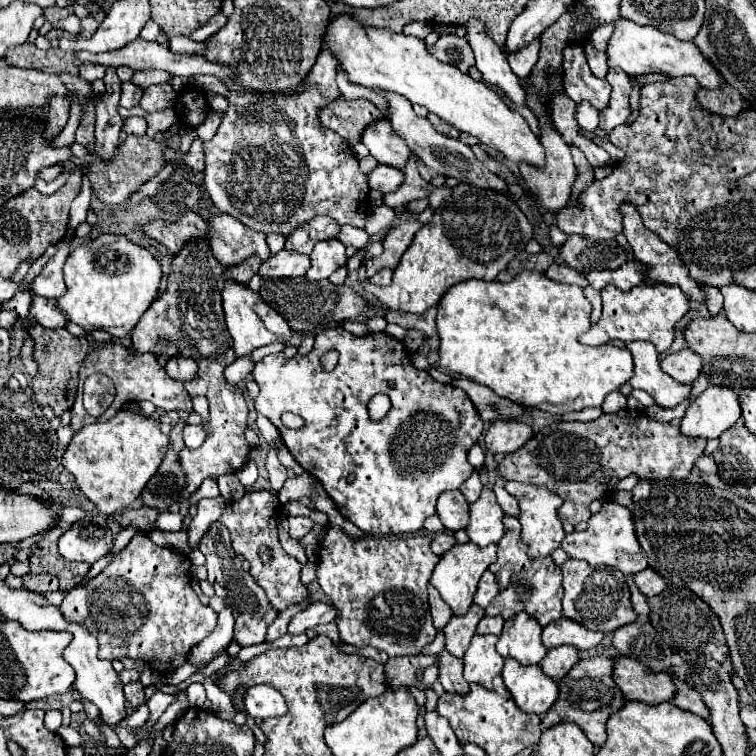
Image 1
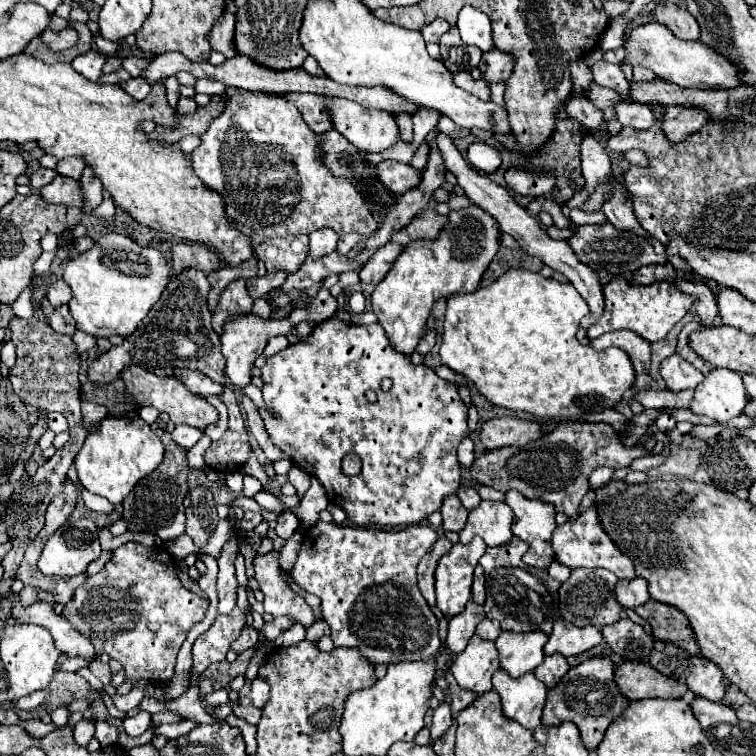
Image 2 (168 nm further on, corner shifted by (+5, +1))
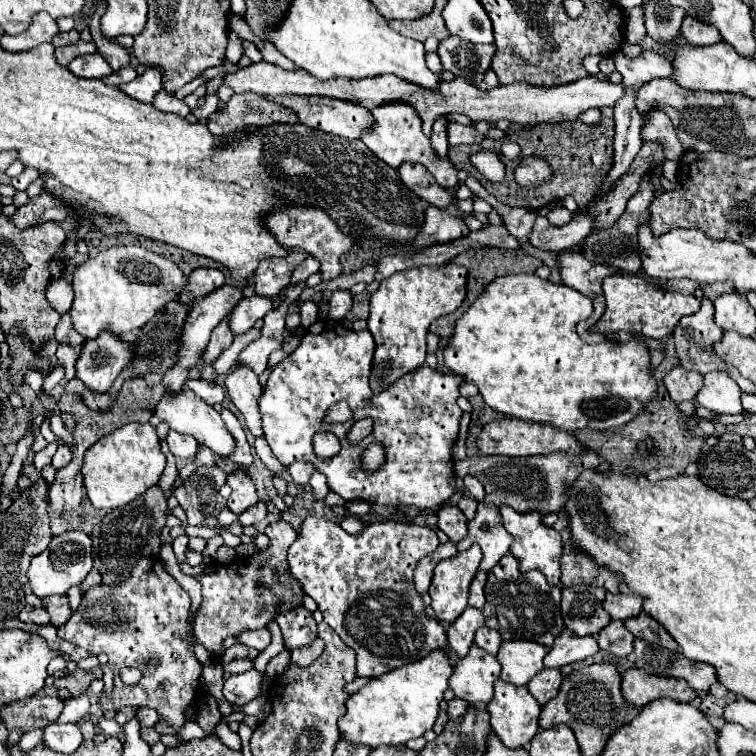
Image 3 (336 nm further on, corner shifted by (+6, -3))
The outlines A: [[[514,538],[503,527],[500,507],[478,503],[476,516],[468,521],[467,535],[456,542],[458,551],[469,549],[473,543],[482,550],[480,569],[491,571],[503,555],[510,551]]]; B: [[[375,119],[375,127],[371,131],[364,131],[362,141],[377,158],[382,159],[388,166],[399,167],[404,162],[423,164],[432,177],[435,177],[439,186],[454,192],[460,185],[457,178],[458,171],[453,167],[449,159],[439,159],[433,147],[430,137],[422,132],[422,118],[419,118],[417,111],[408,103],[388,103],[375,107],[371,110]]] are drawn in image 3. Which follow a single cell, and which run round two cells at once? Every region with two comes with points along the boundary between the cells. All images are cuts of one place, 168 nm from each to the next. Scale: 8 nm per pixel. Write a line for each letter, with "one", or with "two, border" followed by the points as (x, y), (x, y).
A: one
B: one

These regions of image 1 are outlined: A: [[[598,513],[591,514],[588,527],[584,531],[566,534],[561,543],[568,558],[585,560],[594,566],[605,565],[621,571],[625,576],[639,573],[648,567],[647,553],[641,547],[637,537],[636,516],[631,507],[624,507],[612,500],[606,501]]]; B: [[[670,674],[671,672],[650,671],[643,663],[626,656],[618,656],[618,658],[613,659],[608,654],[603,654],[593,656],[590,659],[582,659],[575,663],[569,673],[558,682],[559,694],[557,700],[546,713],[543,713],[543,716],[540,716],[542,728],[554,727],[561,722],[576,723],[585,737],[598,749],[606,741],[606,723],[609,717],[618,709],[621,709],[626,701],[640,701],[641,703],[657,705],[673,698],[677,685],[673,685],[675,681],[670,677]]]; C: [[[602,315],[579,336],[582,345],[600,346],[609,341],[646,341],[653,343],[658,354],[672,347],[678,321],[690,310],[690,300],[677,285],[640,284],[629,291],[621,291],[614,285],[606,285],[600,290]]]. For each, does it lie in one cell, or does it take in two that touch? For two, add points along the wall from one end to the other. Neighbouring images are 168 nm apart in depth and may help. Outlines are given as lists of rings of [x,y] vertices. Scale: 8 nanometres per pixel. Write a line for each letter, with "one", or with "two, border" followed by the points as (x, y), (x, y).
A: one
B: two, border (614, 659), (611, 678), (626, 700)
C: one

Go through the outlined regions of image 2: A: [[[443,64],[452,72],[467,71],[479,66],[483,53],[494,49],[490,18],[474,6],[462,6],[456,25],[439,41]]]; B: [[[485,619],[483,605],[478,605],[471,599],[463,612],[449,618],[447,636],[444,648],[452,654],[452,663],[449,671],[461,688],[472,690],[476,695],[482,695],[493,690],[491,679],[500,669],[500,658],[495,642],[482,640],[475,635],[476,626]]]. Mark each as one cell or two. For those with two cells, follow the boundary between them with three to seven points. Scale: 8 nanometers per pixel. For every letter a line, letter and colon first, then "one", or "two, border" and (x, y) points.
A: two, border (455, 25), (460, 38), (464, 42), (476, 45), (483, 52)
B: two, border (475, 635), (467, 642), (462, 651), (453, 656)

